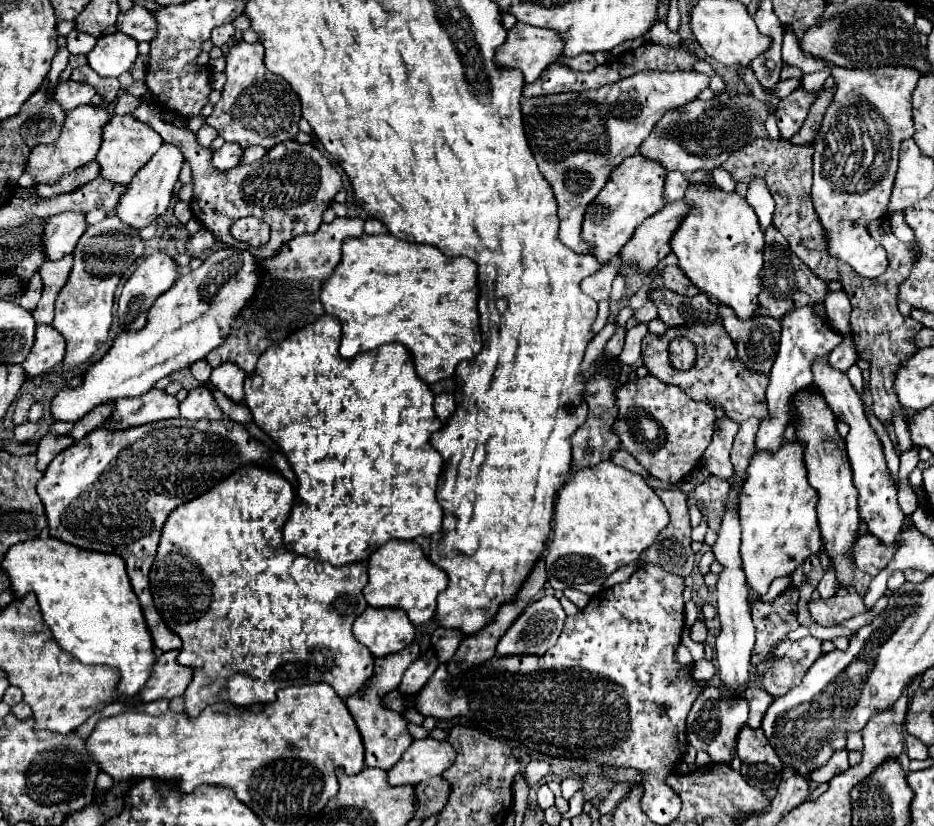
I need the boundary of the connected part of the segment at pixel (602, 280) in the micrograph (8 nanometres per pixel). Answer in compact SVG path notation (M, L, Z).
M614 256L610 261L603 264L603 268L591 276L587 276L581 282L581 290L591 296L595 302L609 300L612 288L612 282L617 275L619 269L623 266L619 256Z

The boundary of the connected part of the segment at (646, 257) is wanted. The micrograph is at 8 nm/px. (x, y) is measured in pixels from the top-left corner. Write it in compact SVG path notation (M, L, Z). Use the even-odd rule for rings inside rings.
M681 198L647 218L635 230L633 240L623 246L621 258L625 266L637 266L639 270L655 268L657 262L669 254L669 242L691 208L693 206Z

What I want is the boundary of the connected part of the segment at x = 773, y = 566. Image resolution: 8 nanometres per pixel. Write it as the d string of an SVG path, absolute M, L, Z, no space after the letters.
M783 442L777 452L757 452L747 468L747 478L739 496L739 520L743 528L741 560L749 586L763 596L769 584L779 576L791 576L811 554L821 550L821 532L817 524L817 492L807 482L803 444Z

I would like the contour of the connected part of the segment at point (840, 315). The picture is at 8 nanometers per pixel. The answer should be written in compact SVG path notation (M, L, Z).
M831 292L831 296L827 296L827 322L841 336L851 336L849 316L851 316L851 303L847 294L845 292Z

